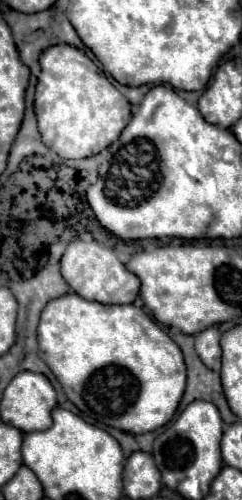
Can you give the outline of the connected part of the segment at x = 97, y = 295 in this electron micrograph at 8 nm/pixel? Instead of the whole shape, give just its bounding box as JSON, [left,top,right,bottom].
[61,241,141,303]

